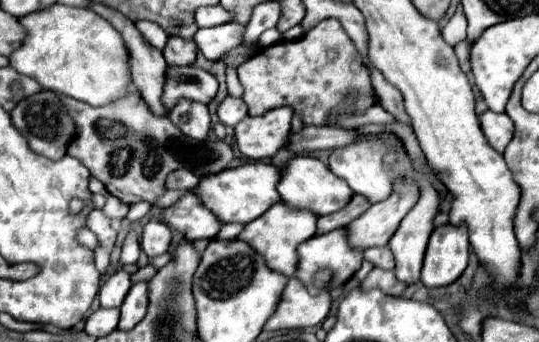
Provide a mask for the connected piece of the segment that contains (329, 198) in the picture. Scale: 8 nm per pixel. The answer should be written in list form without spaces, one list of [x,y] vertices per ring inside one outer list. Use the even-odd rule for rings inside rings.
[[[293,157],[289,161],[287,169],[283,169],[277,189],[281,193],[281,199],[287,205],[297,207],[297,209],[311,209],[313,213],[319,213],[319,215],[329,215],[329,213],[341,211],[343,207],[349,205],[349,201],[355,195],[355,191],[343,179],[335,177],[331,173],[331,169],[315,157]]]

